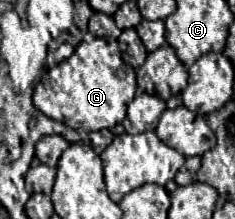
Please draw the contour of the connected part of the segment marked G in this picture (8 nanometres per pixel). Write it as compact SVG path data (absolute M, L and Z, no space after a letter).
M86 33L69 59L49 67L33 91L33 105L59 123L83 131L113 129L125 119L127 105L135 98L135 69L123 59L117 40Z

